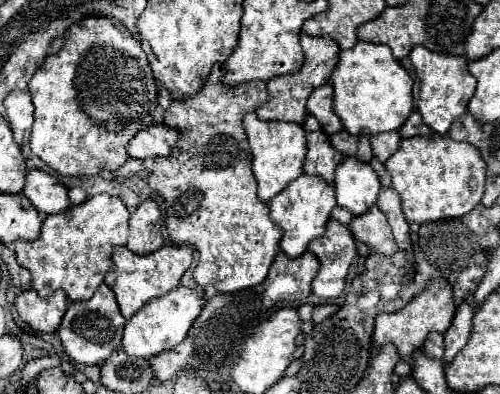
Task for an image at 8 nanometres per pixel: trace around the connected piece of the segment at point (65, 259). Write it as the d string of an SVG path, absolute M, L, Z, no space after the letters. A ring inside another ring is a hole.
M88 197L84 203L66 209L66 213L46 217L36 241L16 241L18 265L32 273L32 289L40 297L62 289L70 301L84 301L94 295L104 275L114 269L112 251L128 241L128 217L128 209L118 197Z

